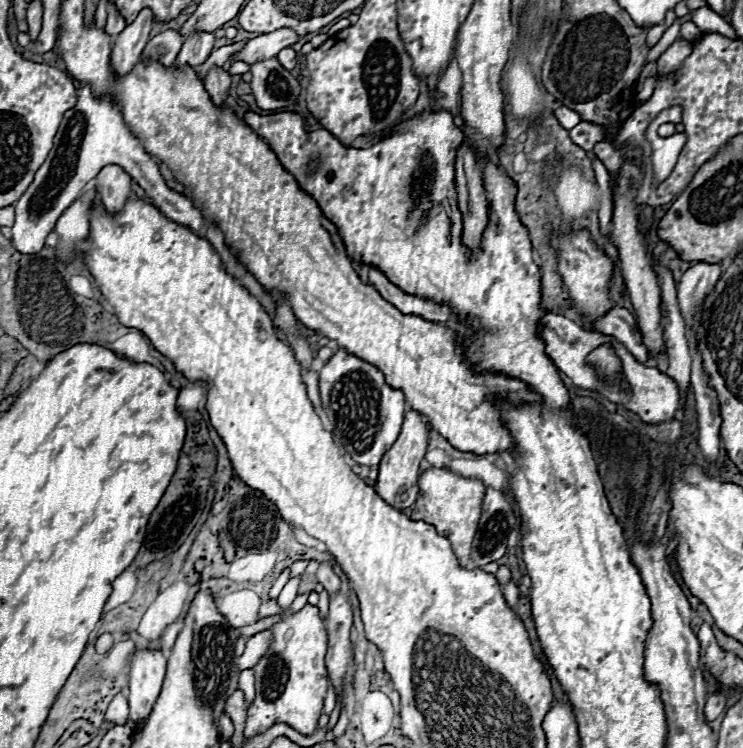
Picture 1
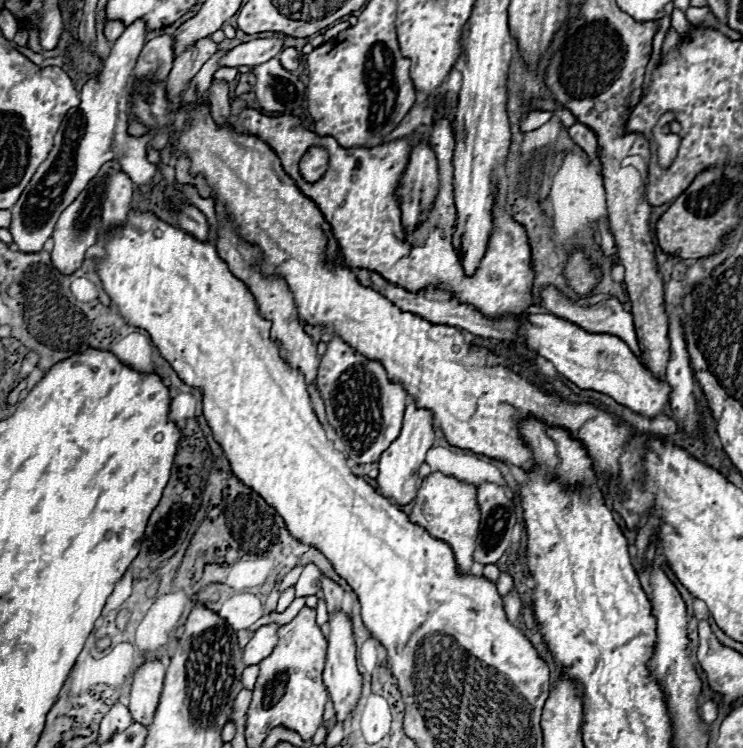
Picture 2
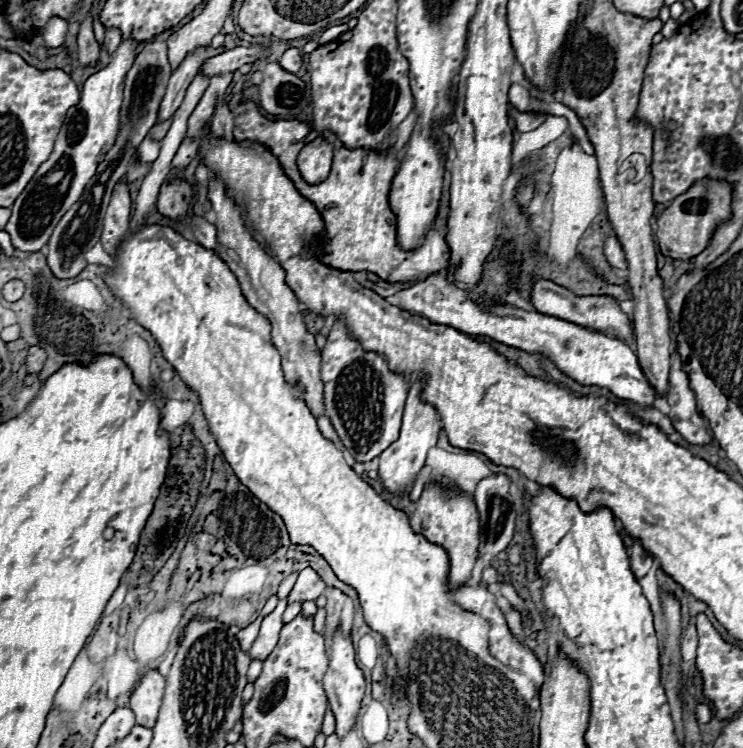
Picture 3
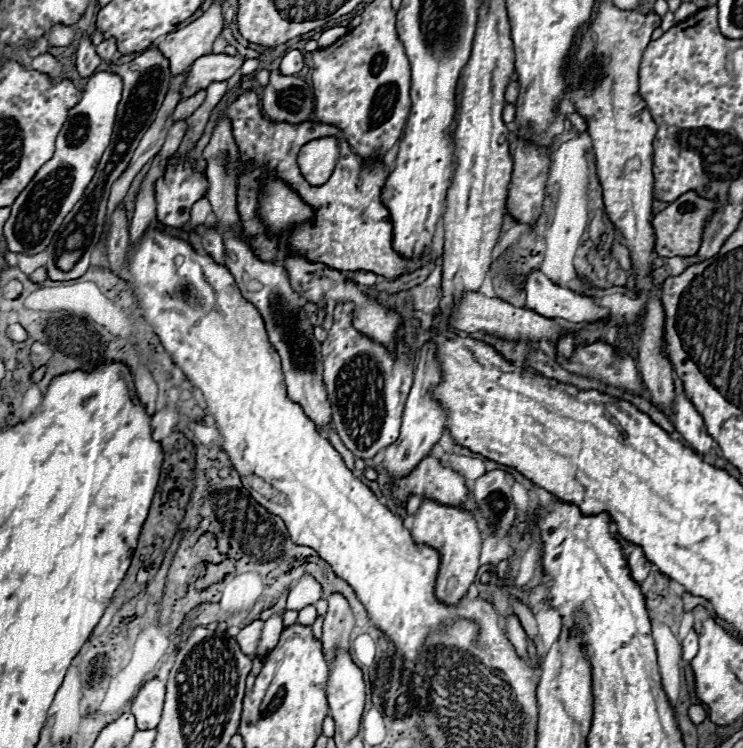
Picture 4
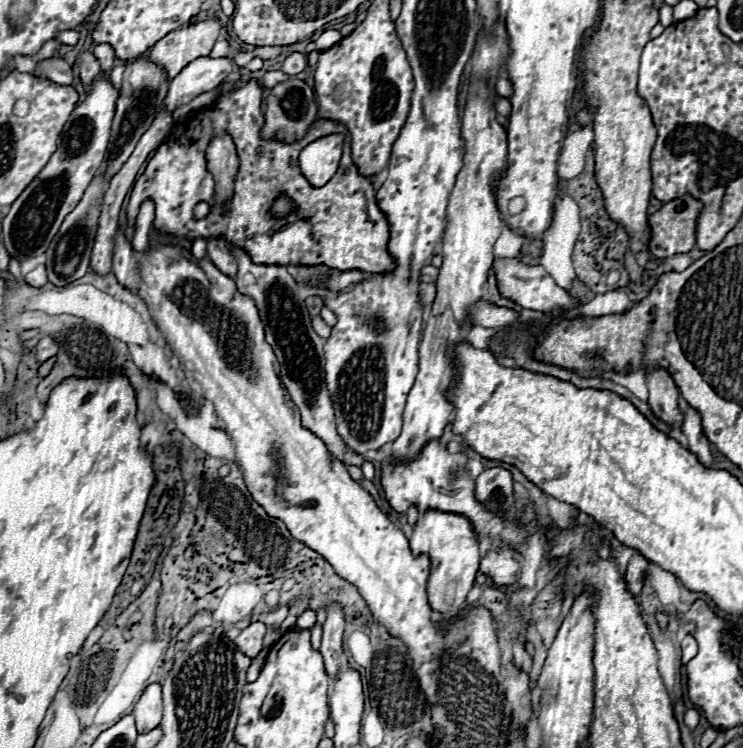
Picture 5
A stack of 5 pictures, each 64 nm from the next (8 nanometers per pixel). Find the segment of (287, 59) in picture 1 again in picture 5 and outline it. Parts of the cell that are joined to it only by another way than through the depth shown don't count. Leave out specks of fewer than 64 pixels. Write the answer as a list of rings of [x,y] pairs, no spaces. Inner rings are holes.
[[[292,52],[292,54],[284,60],[282,72],[294,76],[294,74],[300,74],[304,68],[306,68],[306,56],[300,54],[300,52]]]

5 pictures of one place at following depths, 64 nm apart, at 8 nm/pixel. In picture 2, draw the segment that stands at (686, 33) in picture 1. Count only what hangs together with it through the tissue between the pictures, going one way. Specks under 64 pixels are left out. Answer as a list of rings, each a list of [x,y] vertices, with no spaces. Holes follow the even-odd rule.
[[[674,8],[674,12],[672,12],[672,28],[682,36],[692,28],[692,24],[686,20],[686,16],[680,8]]]

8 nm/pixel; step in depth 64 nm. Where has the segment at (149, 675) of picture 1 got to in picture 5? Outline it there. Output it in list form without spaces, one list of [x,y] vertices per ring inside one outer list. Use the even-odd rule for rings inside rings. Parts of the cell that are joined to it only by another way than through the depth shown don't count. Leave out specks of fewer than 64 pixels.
[[[150,684],[144,694],[140,696],[140,700],[134,706],[134,718],[136,718],[136,726],[138,732],[150,732],[152,728],[156,728],[162,720],[162,692],[160,692],[160,684]]]

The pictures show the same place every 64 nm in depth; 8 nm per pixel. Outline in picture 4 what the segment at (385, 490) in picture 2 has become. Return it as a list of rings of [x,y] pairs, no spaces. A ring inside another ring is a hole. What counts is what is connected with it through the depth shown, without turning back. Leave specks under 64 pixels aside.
[[[426,342],[420,352],[418,352],[418,364],[416,364],[416,374],[414,374],[414,384],[410,390],[410,396],[406,400],[406,408],[404,408],[404,416],[402,416],[402,430],[400,436],[394,444],[388,446],[386,450],[386,460],[382,462],[386,474],[390,478],[396,476],[406,476],[408,472],[412,472],[416,468],[416,464],[428,456],[428,452],[434,448],[434,444],[440,440],[442,430],[446,426],[446,410],[444,406],[434,400],[432,392],[434,388],[442,382],[442,372],[440,372],[440,362],[436,358],[436,344],[434,342]]]

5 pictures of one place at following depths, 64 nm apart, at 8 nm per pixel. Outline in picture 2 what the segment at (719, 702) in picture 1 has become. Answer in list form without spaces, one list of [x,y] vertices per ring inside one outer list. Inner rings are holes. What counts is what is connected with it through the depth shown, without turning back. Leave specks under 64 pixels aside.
[[[710,700],[710,702],[704,702],[704,704],[700,706],[700,716],[702,716],[702,722],[706,722],[706,724],[714,722],[716,714],[718,714],[718,702]]]

